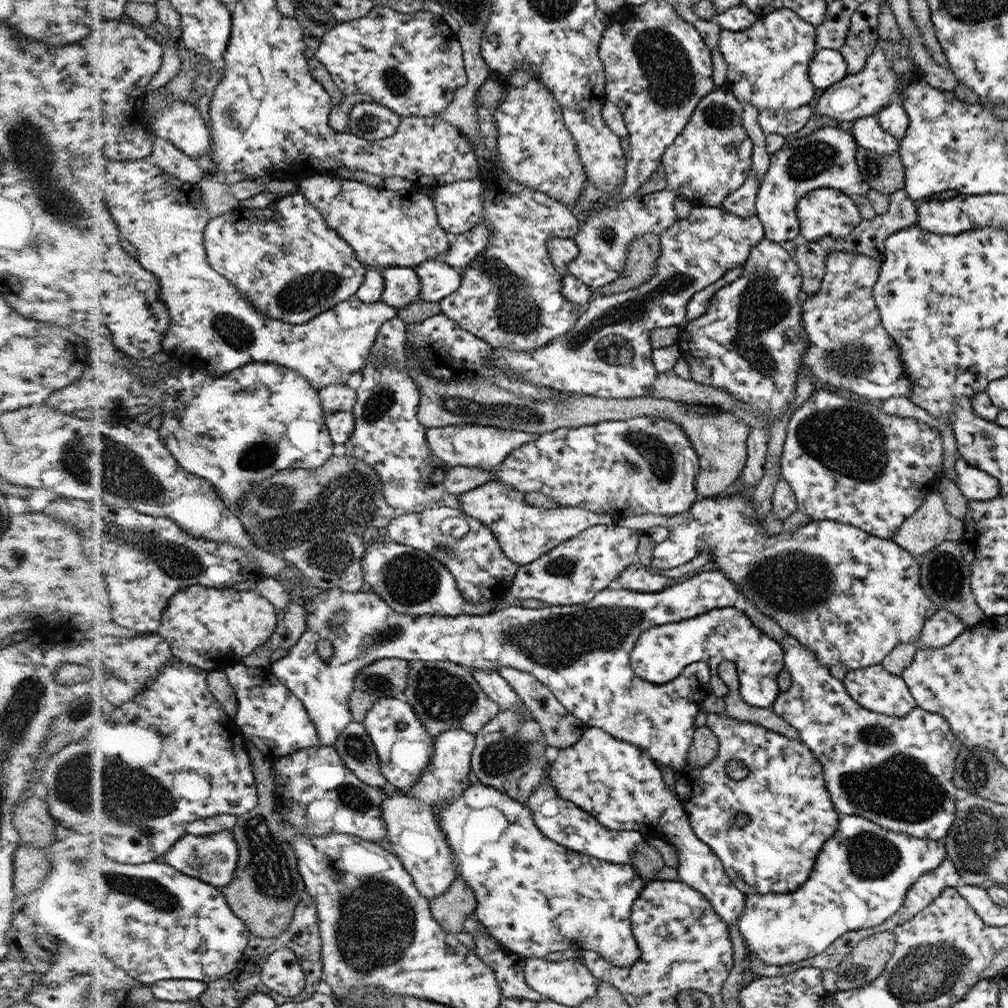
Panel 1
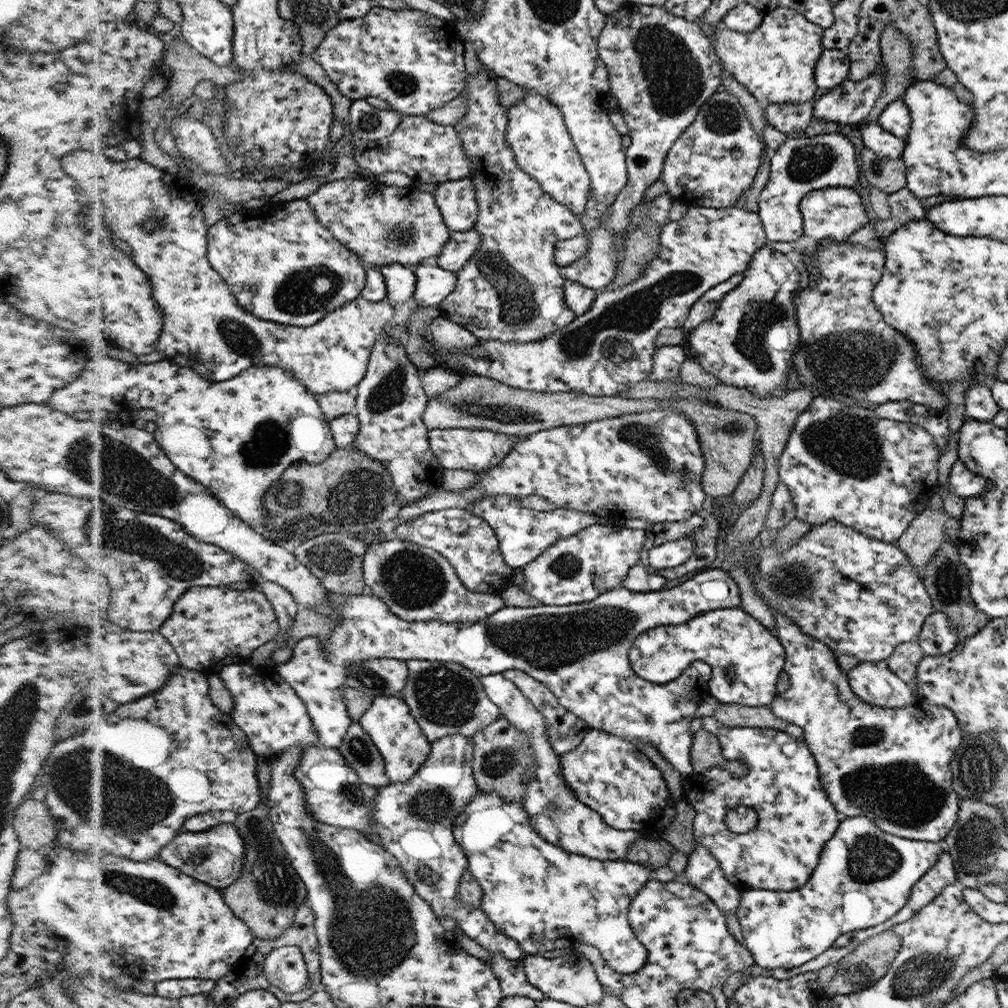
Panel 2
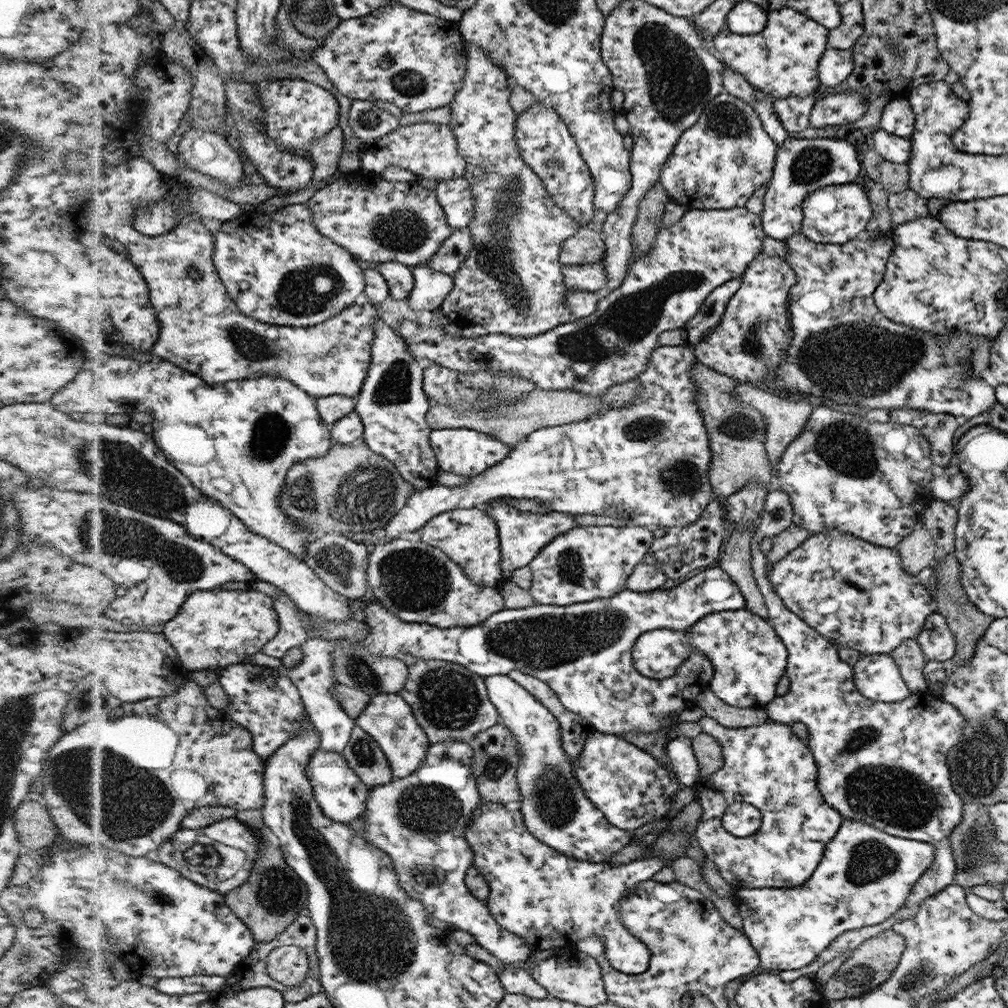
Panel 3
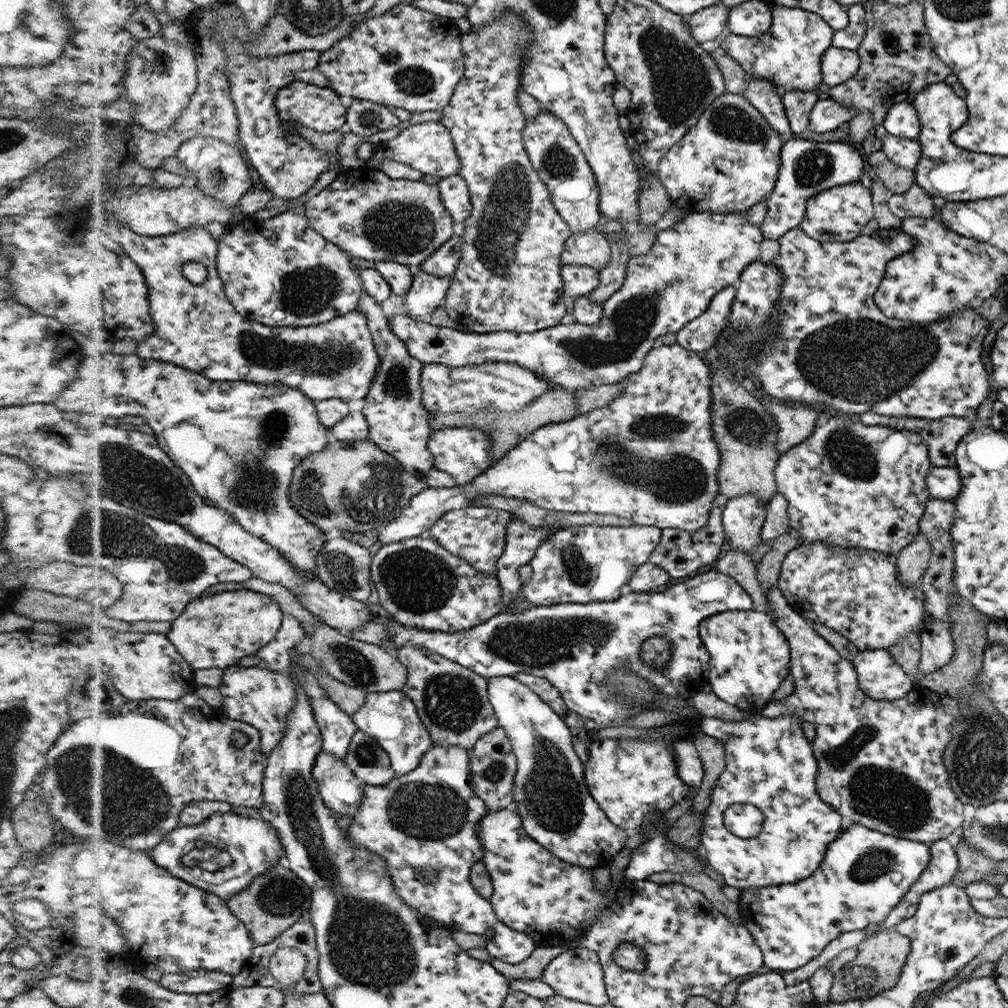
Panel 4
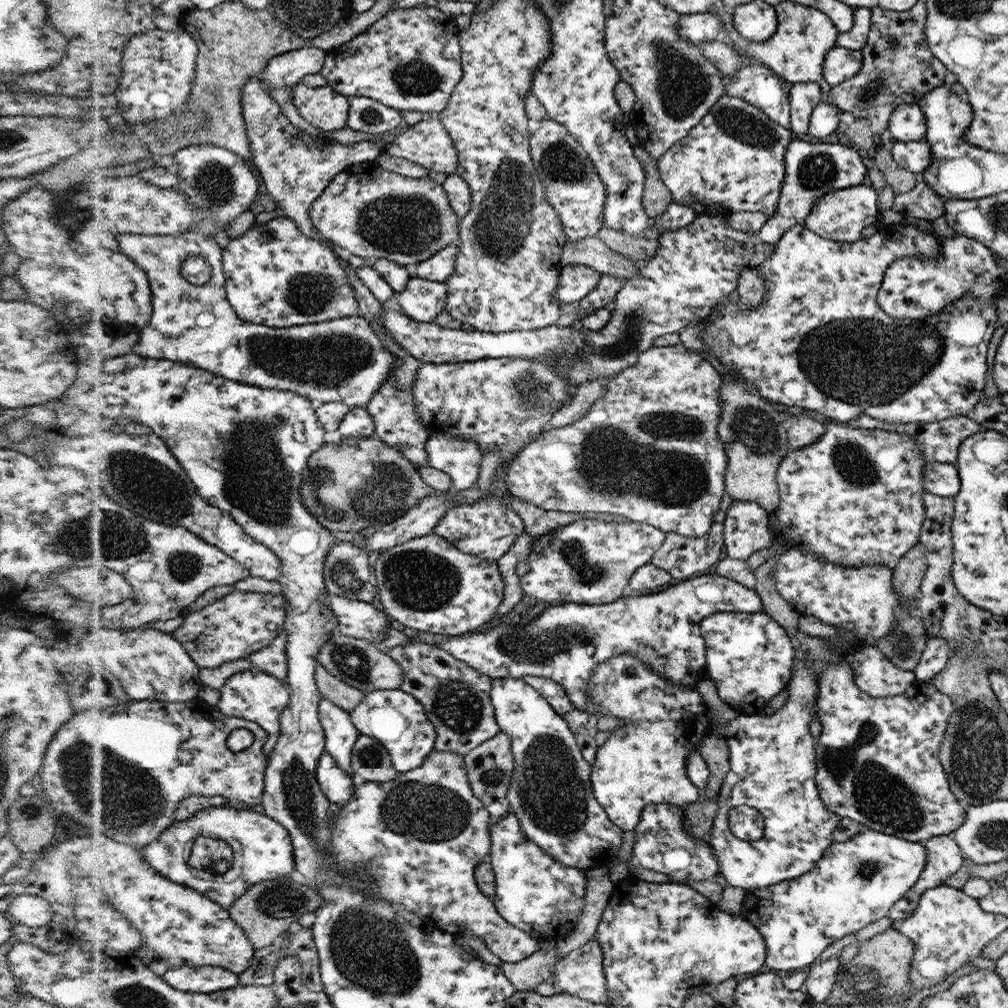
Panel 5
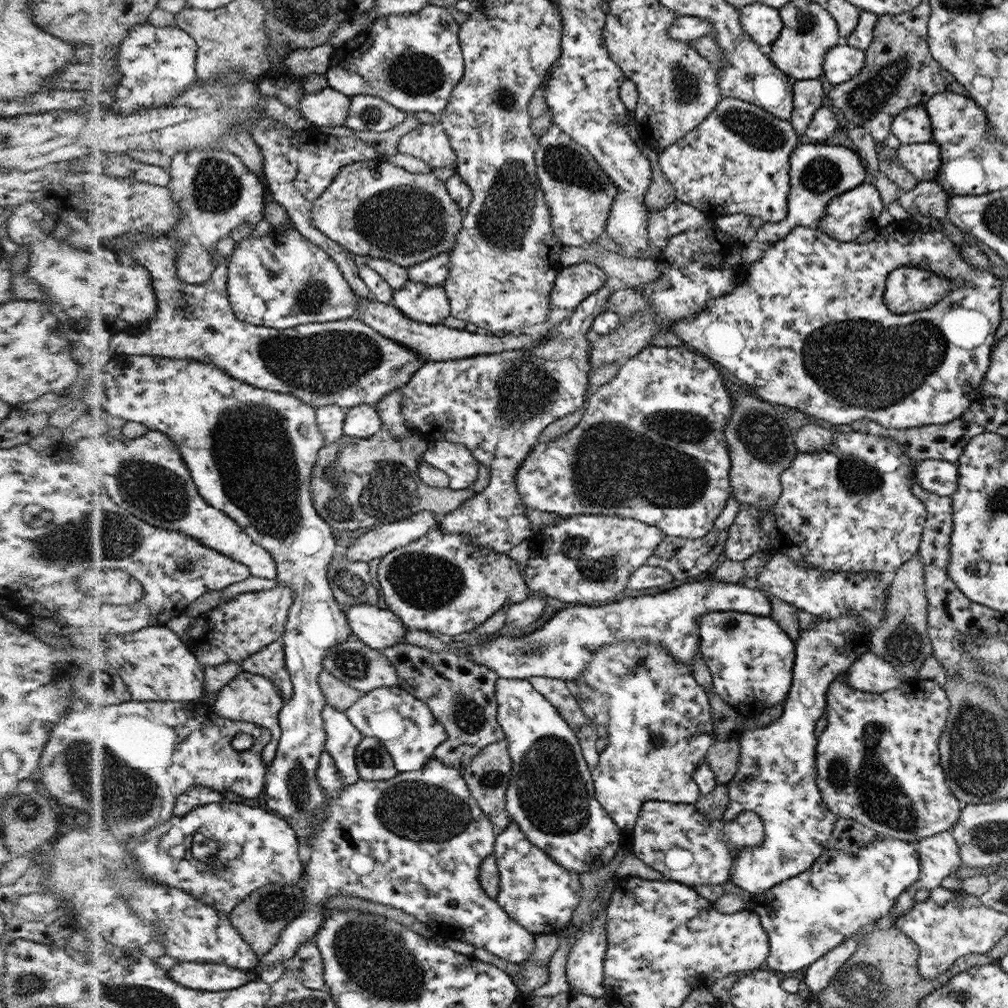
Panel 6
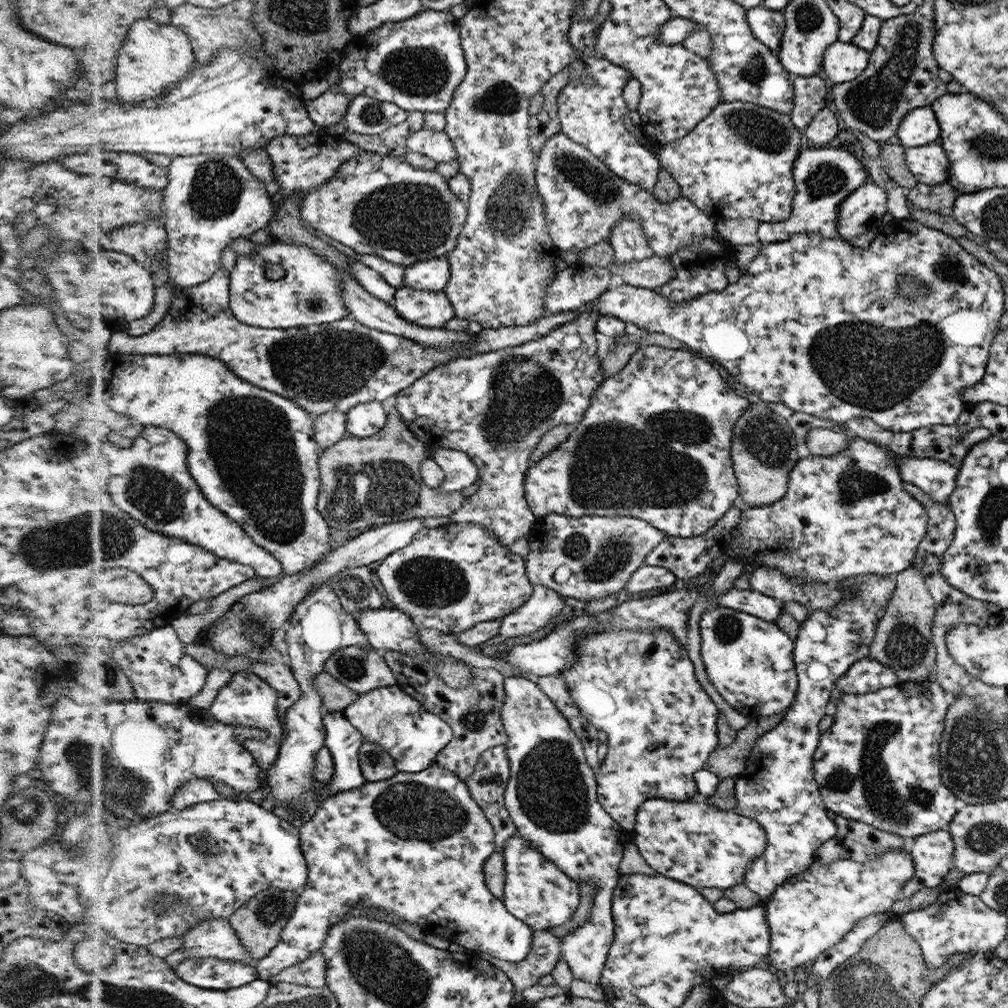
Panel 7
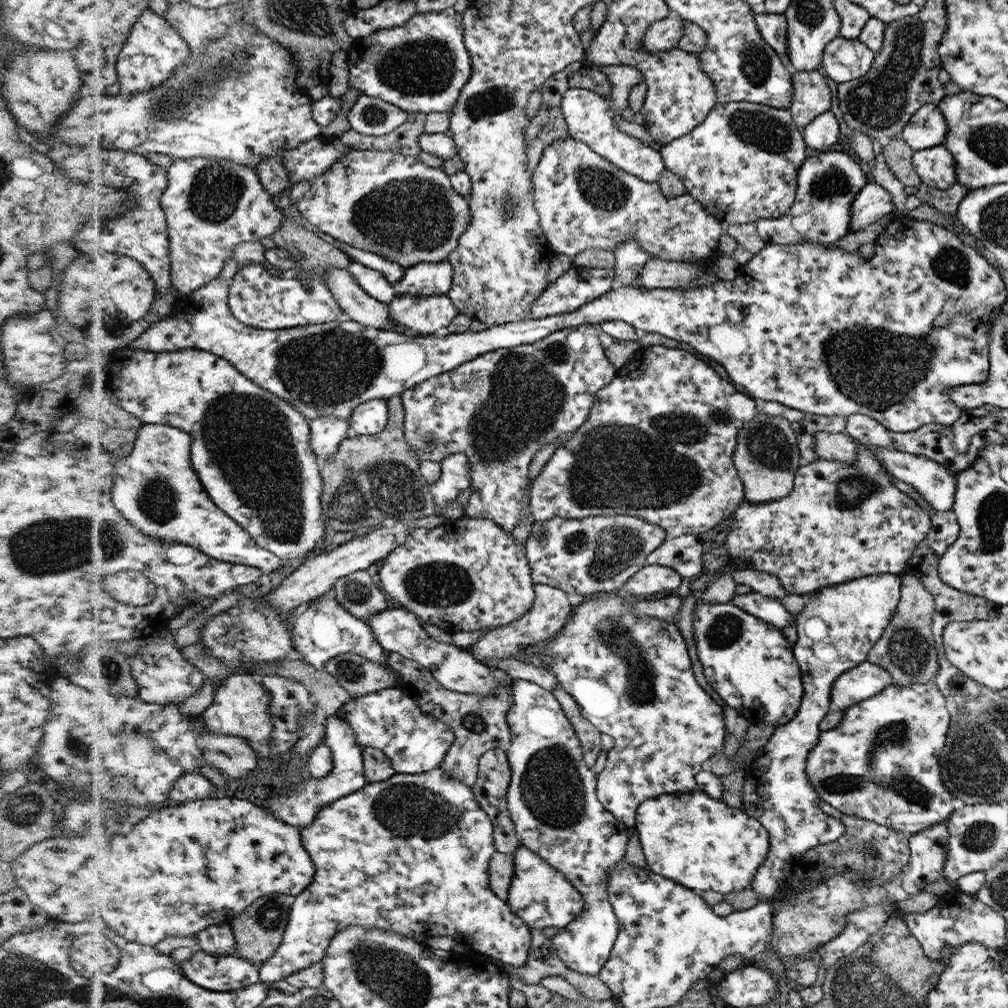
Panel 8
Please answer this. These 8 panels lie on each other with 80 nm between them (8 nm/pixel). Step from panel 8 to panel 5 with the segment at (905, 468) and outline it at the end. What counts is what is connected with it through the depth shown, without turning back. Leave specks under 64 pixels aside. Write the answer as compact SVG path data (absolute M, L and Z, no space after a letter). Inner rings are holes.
M928 463L924 466L922 486L928 493L954 498L962 488L959 469L949 463Z

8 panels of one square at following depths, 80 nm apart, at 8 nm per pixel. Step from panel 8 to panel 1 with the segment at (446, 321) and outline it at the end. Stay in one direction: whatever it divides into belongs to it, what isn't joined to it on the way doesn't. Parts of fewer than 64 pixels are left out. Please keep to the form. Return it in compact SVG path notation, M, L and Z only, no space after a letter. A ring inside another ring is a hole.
M442 258L429 260L414 269L421 280L419 300L440 302L461 285L461 270L443 263Z

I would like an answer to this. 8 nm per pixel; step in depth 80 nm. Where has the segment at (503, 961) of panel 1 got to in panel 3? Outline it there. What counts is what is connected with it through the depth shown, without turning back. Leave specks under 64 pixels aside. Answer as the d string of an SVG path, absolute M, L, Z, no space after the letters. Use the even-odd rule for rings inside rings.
M510 964L499 970L498 974L507 993L520 993L537 999L550 996L544 987L532 979L524 965Z

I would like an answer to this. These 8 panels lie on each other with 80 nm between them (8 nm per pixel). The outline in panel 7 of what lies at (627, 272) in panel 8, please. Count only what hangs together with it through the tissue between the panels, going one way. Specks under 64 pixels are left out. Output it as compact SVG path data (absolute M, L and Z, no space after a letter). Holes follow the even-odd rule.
M628 215L611 230L609 242L614 249L616 261L622 264L647 259L656 254L642 224L636 218L628 218Z

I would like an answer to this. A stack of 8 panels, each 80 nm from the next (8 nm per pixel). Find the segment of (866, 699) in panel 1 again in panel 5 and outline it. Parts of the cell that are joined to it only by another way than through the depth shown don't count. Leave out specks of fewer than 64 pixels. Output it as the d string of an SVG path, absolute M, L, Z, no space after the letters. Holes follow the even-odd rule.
M864 646L852 658L850 666L855 683L872 697L904 694L916 682L915 671L900 668L878 647Z

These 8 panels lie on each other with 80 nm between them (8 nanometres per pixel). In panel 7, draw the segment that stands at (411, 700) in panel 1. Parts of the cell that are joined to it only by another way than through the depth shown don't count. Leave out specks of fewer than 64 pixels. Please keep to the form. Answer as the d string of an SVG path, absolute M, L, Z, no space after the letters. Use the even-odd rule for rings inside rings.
M385 651L382 655L395 672L397 685L429 711L447 721L454 730L451 742L436 755L438 765L455 772L466 782L484 751L508 742L510 737L502 721L502 708L507 696L506 678L497 669L473 667L471 683L456 689L447 684L435 664L422 655L409 655L400 651Z

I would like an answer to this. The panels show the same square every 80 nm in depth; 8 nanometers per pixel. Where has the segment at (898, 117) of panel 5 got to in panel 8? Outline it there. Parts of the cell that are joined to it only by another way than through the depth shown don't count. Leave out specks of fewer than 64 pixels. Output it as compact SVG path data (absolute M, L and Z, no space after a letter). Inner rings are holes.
M924 104L899 136L917 151L942 145L947 130L946 119L938 105Z

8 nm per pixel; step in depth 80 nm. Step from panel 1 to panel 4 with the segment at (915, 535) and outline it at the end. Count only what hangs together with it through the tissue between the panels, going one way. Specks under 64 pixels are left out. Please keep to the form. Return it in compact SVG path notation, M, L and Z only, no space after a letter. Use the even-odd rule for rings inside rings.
M922 533L916 535L912 543L895 557L899 579L907 587L918 584L920 577L930 567L931 557L931 541Z

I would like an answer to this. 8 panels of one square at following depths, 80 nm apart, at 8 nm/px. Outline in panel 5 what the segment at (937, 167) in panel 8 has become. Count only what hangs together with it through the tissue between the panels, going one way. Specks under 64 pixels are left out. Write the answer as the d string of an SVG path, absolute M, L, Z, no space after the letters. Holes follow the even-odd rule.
M894 141L892 146L892 156L895 161L915 173L917 177L931 163L931 150L929 144L924 141Z

